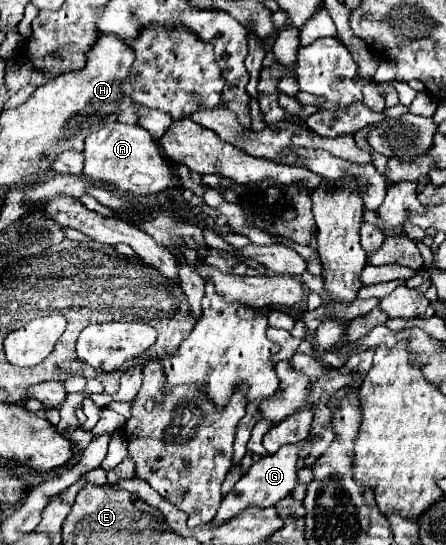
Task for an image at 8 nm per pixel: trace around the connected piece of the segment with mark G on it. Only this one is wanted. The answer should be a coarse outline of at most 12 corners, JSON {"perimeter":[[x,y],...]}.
{"perimeter":[[299,444],[263,456],[223,498],[213,524],[275,506],[297,486]]}

